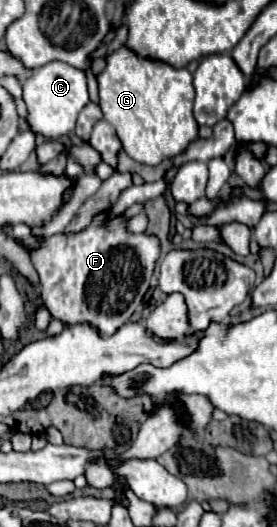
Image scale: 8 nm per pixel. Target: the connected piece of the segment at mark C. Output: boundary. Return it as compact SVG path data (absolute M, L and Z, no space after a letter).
M52 61L38 67L28 79L22 83L22 99L28 109L28 125L36 135L46 139L58 139L74 131L76 117L82 107L90 101L86 89L86 73L74 69L62 61Z

